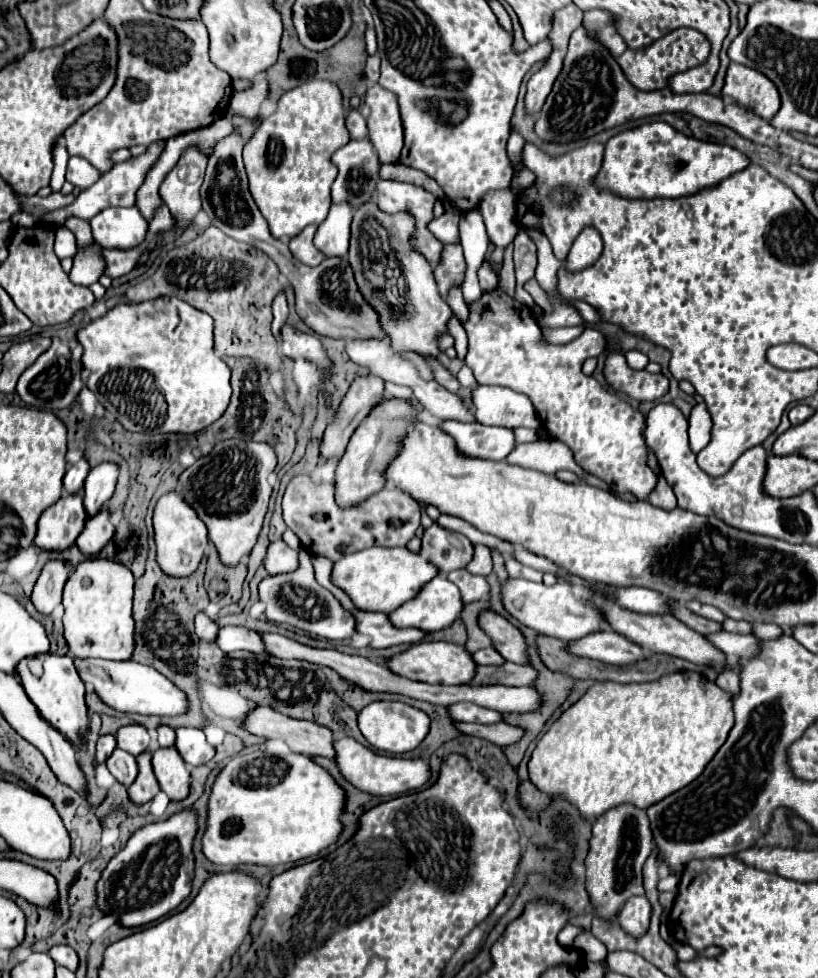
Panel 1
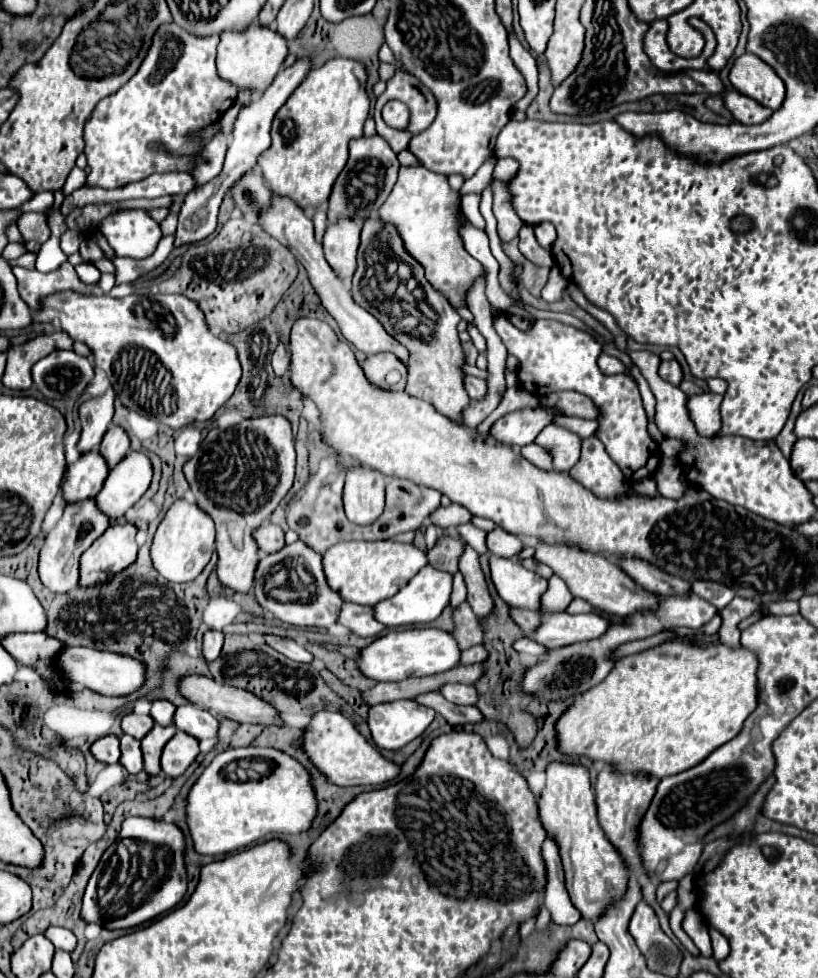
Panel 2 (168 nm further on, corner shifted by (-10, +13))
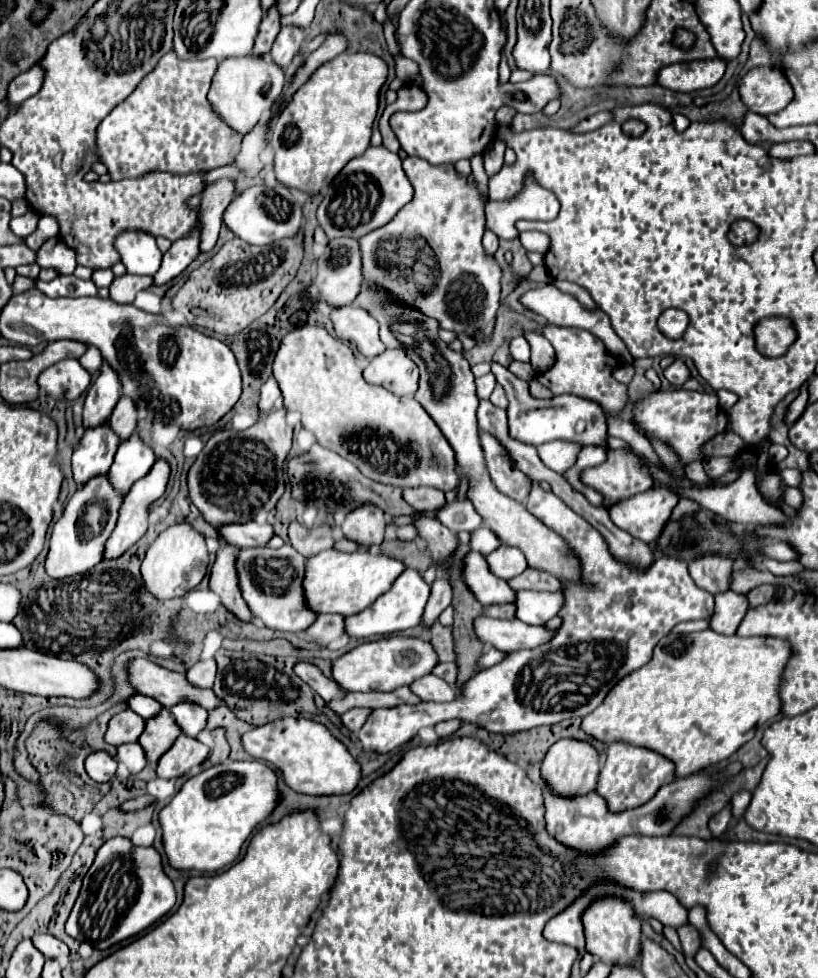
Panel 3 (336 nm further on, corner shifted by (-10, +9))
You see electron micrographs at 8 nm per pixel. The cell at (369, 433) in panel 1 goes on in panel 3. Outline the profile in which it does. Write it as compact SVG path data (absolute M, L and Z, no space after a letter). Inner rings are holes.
M371 505L355 509L347 515L341 531L345 539L355 541L361 549L379 547L385 533L385 513Z

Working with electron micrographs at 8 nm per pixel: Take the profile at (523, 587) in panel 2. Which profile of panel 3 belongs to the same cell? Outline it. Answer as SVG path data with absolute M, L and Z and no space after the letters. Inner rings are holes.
M469 551L463 557L463 579L473 597L481 605L493 605L493 603L513 603L513 589L507 587L507 581L495 577L487 561L481 553Z

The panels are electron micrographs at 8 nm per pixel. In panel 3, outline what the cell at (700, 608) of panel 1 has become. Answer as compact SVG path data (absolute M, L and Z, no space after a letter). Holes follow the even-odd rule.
M707 553L689 563L689 573L701 589L715 595L729 589L733 565L735 561L731 557L725 557L721 553Z

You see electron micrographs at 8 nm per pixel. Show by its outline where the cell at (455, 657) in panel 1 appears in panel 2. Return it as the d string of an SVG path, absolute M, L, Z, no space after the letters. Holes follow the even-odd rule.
M423 627L423 629L391 631L379 637L369 647L361 649L357 665L363 671L363 675L375 681L401 681L407 677L423 677L449 671L459 661L461 661L461 649L451 633L435 627Z

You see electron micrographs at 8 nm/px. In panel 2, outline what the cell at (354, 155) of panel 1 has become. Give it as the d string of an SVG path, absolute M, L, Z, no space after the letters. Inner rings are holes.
M359 137L349 141L349 161L341 175L337 177L337 183L333 185L333 193L329 197L329 223L333 223L337 217L355 217L355 219L367 219L369 215L377 213L383 201L387 199L389 191L393 189L393 183L397 181L399 161L395 151L389 147L389 143L379 137Z

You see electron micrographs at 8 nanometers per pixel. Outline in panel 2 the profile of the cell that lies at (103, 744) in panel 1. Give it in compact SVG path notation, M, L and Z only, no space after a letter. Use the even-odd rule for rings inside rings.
M115 735L101 737L91 745L91 753L95 755L95 759L103 763L117 763L119 761L119 739Z

